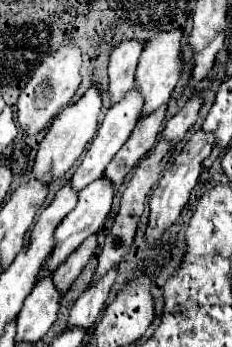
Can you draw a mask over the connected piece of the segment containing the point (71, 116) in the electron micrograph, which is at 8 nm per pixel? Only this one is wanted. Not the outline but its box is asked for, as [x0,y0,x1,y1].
[34,83,102,183]

